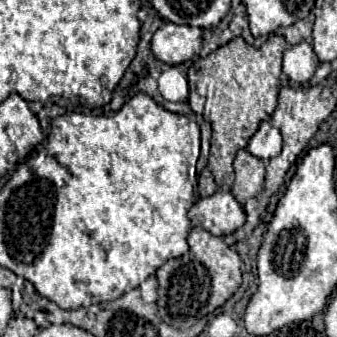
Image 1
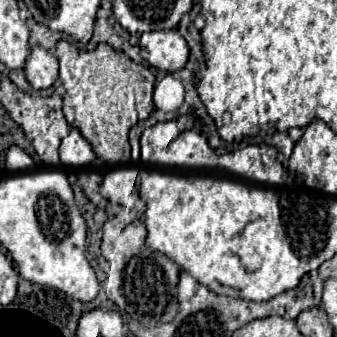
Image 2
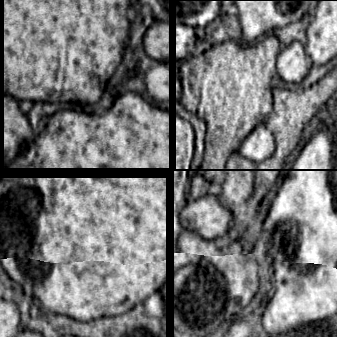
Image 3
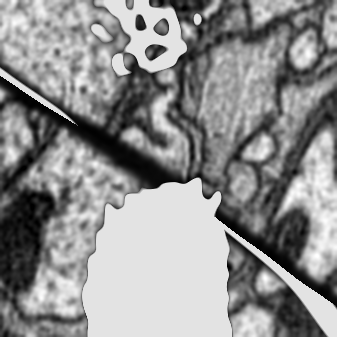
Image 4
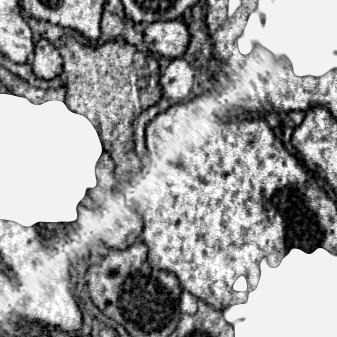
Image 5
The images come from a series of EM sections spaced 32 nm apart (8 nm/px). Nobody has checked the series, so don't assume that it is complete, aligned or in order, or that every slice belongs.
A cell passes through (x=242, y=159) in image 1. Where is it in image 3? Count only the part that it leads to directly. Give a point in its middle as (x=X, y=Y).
(x=240, y=175)

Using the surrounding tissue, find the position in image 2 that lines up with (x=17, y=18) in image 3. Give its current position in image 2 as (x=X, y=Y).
(x=304, y=45)

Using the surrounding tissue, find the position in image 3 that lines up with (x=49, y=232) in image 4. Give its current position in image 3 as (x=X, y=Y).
(x=41, y=226)

